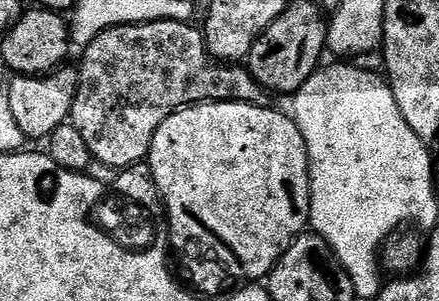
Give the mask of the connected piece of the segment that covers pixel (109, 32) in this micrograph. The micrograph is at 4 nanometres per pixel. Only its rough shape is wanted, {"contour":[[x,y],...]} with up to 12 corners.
{"contour":[[156,20],[84,48],[71,124],[96,162],[146,162],[194,103],[270,92],[204,30]]}

